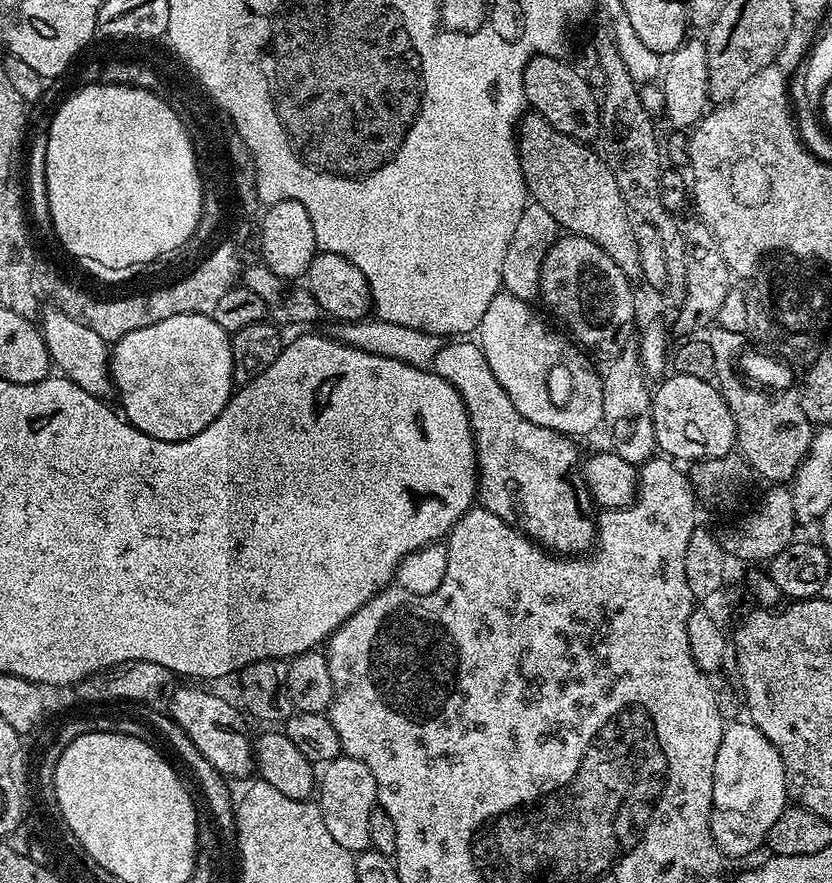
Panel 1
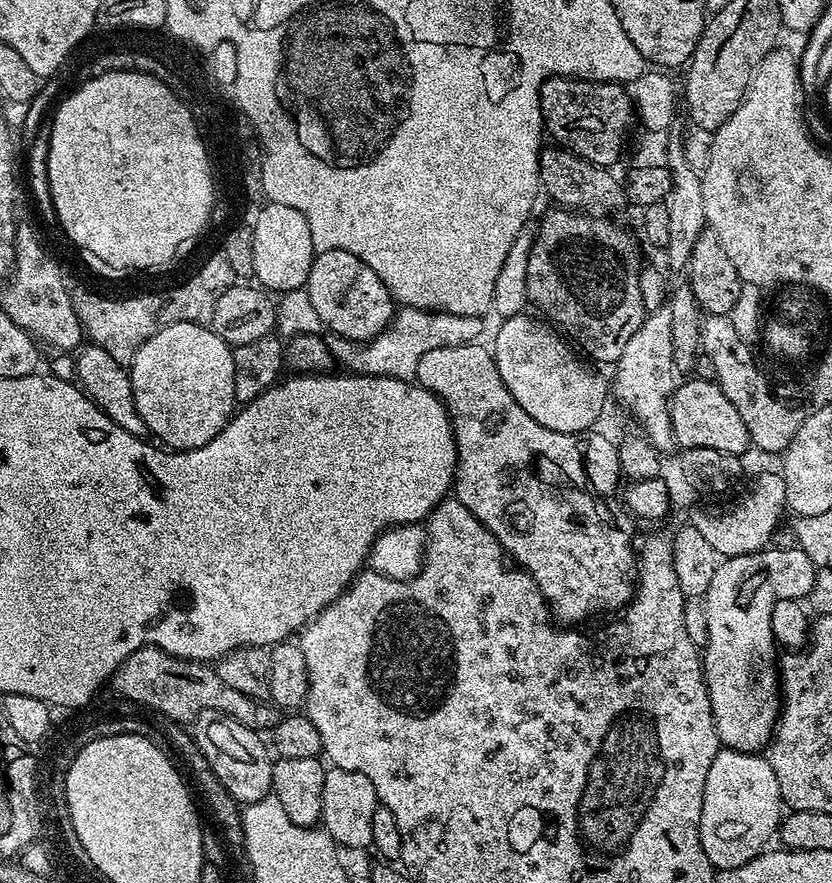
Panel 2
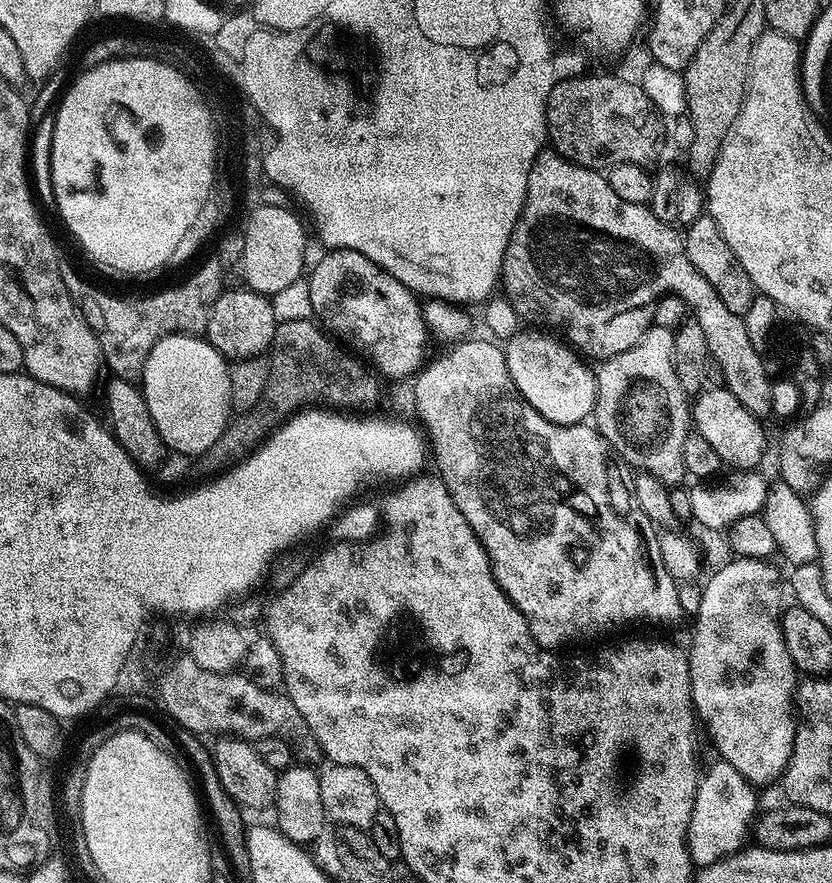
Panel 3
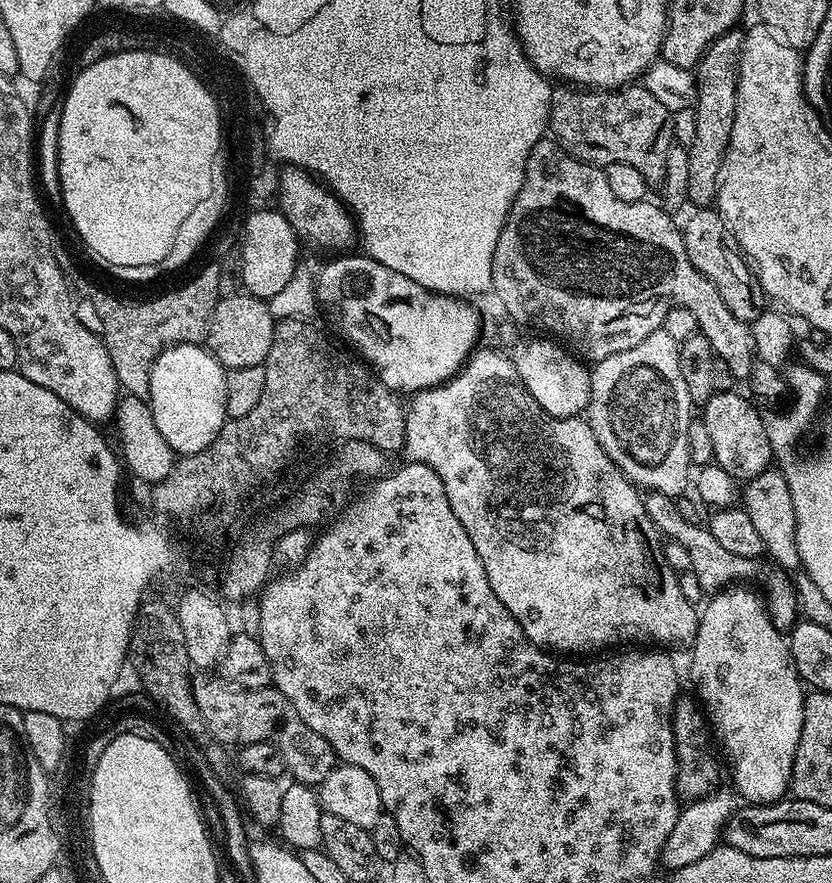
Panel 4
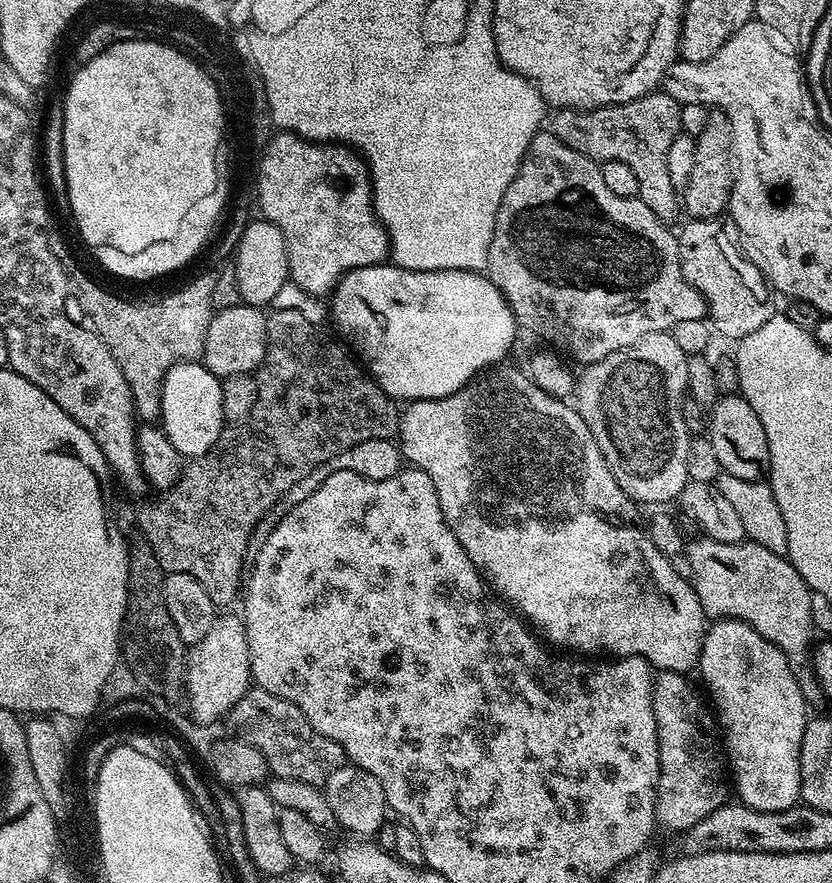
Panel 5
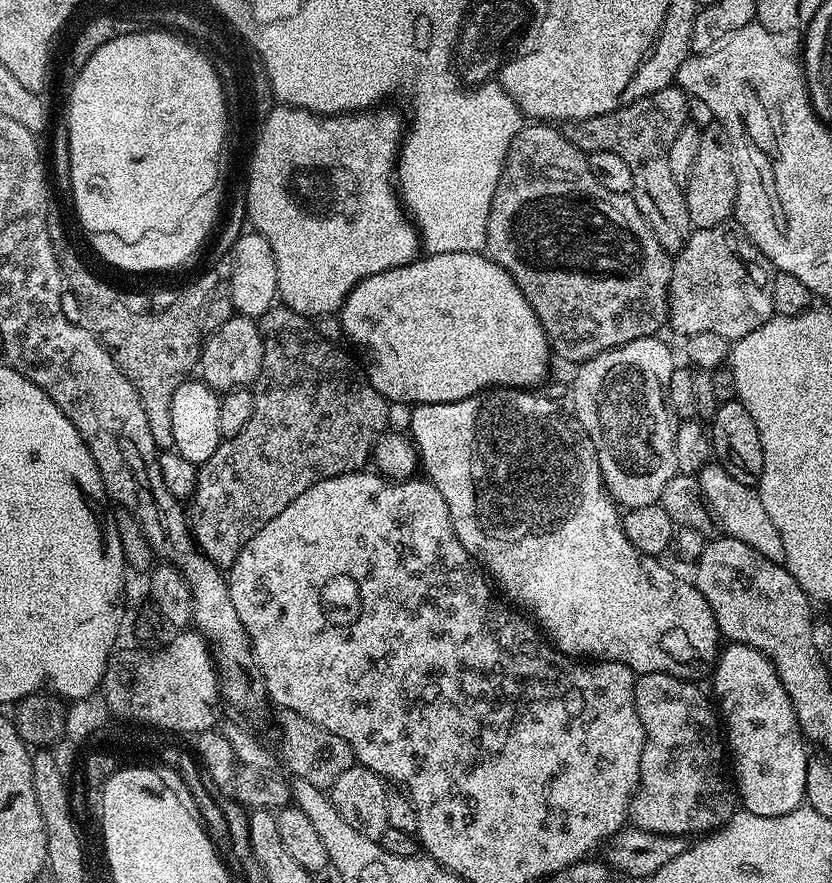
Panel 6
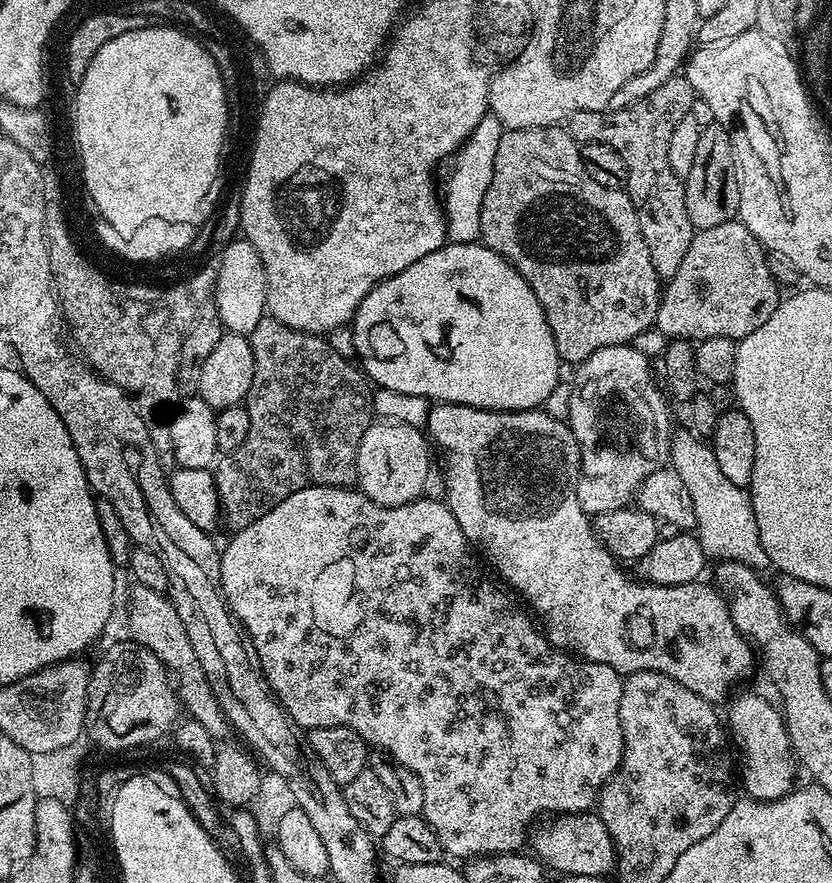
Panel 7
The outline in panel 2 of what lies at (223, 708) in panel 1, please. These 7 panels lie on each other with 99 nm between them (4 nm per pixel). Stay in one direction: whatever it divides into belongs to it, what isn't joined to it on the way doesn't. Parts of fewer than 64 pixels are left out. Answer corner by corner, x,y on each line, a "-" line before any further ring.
205,708
191,721
190,731
198,750
206,758
210,770
222,782
237,804
247,806
269,796
272,790
273,753
257,729
246,726
230,714

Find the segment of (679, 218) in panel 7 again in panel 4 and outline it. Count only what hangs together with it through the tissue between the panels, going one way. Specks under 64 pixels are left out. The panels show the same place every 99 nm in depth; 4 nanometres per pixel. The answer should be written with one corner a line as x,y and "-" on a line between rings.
556,86
548,111
551,139
583,164
607,166
626,162
634,166
649,186
659,186
666,174
666,154
672,148
673,113
650,90
625,86
615,90
585,90
580,86

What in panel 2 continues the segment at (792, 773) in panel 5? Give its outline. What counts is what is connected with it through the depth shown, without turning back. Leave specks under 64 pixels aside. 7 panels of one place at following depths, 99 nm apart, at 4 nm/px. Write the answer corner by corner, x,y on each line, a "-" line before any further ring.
769,546
754,554
742,554
741,556
730,556
721,559
718,570
714,574
714,582
710,582
710,590
706,590
706,594
702,597
706,606
706,634
708,635
702,649
702,663
704,665
704,681
708,687
708,694
710,696
710,710
714,714
714,726
718,730
718,738
723,747
733,748
739,752
754,753
759,753
761,750
769,747
772,734
776,731
776,721
782,707
782,693
780,691
780,677
778,675
778,645
772,633
770,618
774,614
774,606
779,600
800,600
811,593
814,586
814,578
816,577
816,569
816,564
810,562
807,554
797,547
794,549
780,549

